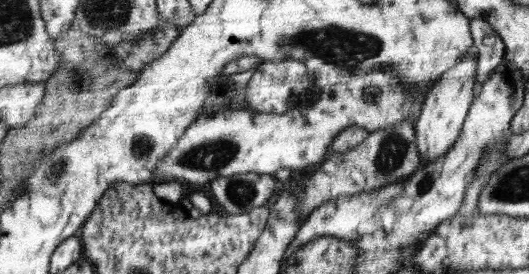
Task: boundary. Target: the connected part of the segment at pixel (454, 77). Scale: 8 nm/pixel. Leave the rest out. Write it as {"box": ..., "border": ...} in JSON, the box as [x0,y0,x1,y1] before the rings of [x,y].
{"box":[416,48,479,162],"border":[[[471,48],[462,55],[459,63],[451,69],[440,74],[435,84],[431,85],[430,90],[425,95],[423,110],[416,120],[416,139],[420,145],[420,162],[435,162],[437,158],[445,156],[452,150],[456,139],[460,137],[464,128],[465,119],[471,110],[472,102],[476,98],[476,71],[479,63],[477,55]]]}

